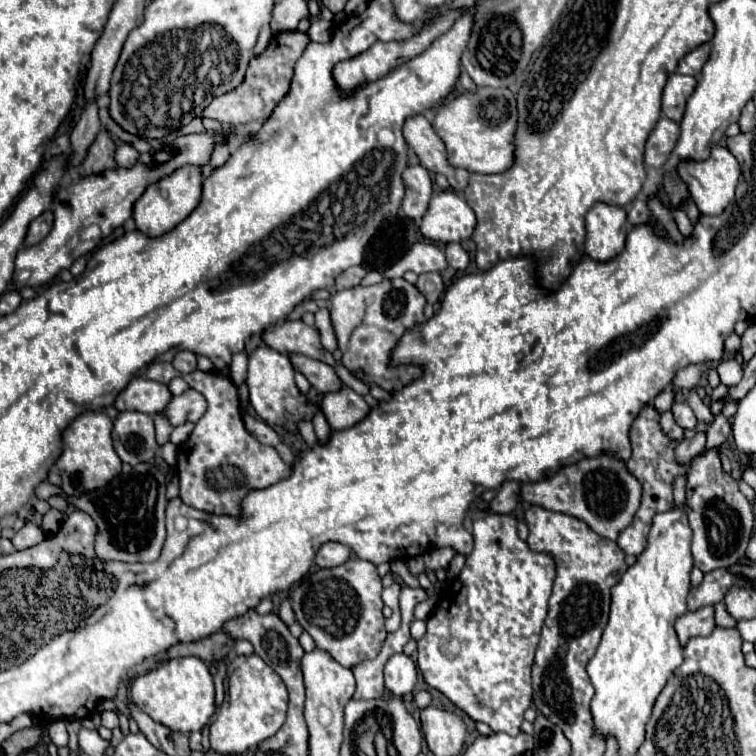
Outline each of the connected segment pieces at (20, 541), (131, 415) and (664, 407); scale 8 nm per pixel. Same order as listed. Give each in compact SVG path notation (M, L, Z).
M26 523L12 539L12 545L18 549L18 551L24 551L28 547L34 547L38 543L42 543L46 539L46 535L40 531L38 525L34 523Z
M122 411L114 419L112 441L118 457L128 465L150 461L158 451L154 439L154 421L150 415L140 411Z
M666 387L666 389L654 399L654 405L656 405L656 409L658 409L660 413L664 413L664 411L668 411L668 409L672 407L672 401L674 401L674 391L672 391L672 387Z

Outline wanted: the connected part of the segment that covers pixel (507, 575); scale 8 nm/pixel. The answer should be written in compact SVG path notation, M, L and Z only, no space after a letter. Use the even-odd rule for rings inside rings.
M474 511L472 515L474 549L466 557L466 565L452 589L444 593L444 601L428 619L428 633L418 641L418 667L430 687L442 691L456 707L474 721L484 721L492 731L516 735L524 721L524 711L532 703L530 669L540 629L548 613L552 581L556 575L554 559L546 553L534 553L516 533L516 521L510 515Z

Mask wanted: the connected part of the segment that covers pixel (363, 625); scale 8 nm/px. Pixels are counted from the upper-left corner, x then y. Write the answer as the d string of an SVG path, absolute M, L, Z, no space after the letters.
M348 559L344 565L318 569L302 579L292 591L292 609L304 631L310 633L316 647L330 653L342 667L354 667L364 659L374 659L388 635L382 615L382 579L376 565L366 559Z

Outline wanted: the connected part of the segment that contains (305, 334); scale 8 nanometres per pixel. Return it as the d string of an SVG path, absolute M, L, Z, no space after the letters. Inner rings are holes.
M282 321L272 329L266 329L262 333L262 339L268 347L290 355L290 353L300 353L310 359L324 361L328 365L336 365L336 359L332 353L328 353L318 339L318 333L314 327L308 327L304 321Z

